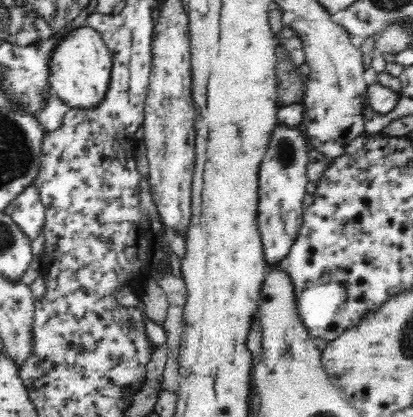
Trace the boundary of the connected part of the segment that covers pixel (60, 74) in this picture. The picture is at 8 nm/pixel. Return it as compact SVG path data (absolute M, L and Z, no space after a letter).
M78 26L74 30L64 31L64 36L56 42L48 58L51 90L68 106L92 108L104 98L108 90L112 66L112 53L96 29Z

